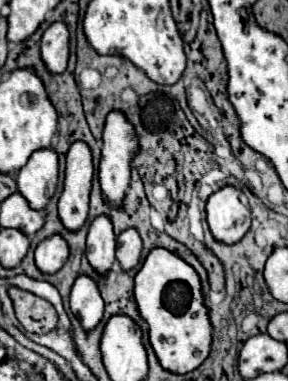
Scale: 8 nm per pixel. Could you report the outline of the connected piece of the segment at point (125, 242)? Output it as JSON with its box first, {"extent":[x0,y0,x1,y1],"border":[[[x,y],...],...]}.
{"extent":[116,230,142,272],"border":[[[124,230],[118,238],[116,238],[116,258],[120,262],[120,268],[124,272],[132,270],[134,266],[138,266],[140,262],[140,254],[142,254],[142,240],[140,234],[136,230]]]}

